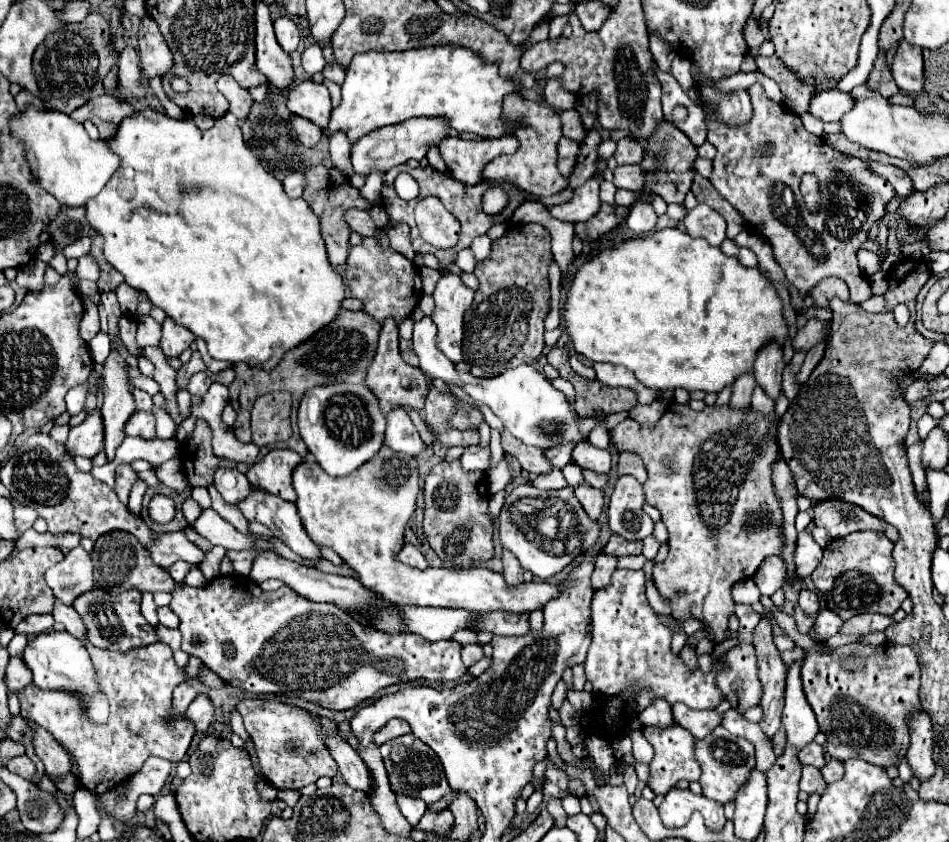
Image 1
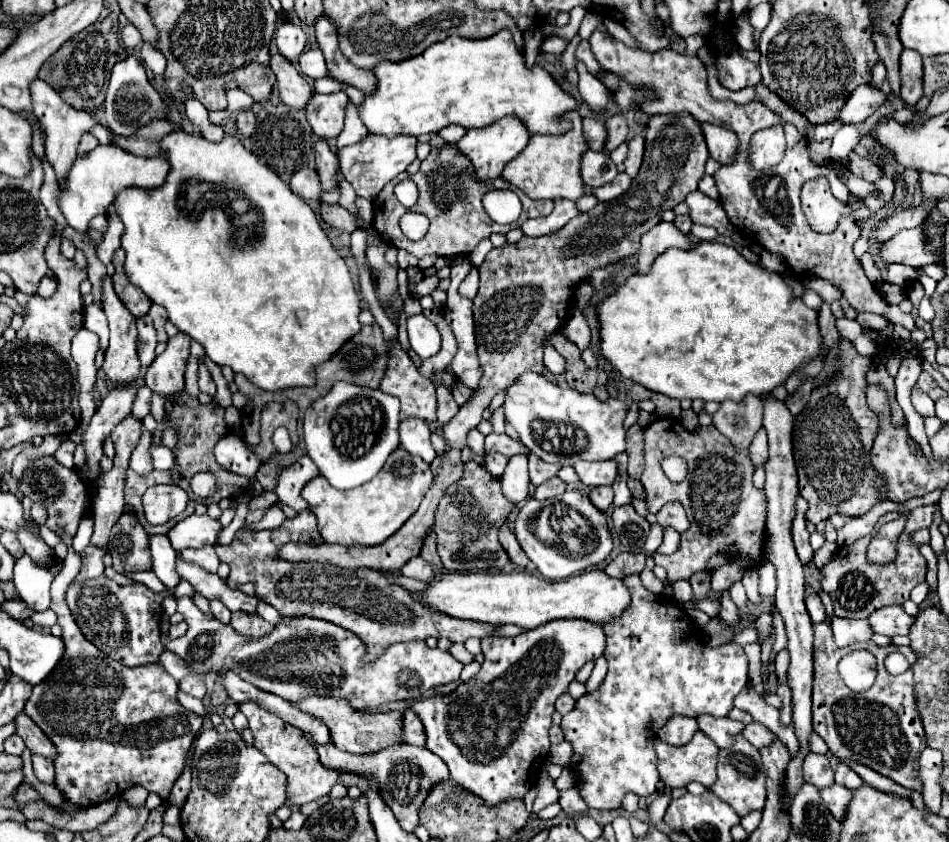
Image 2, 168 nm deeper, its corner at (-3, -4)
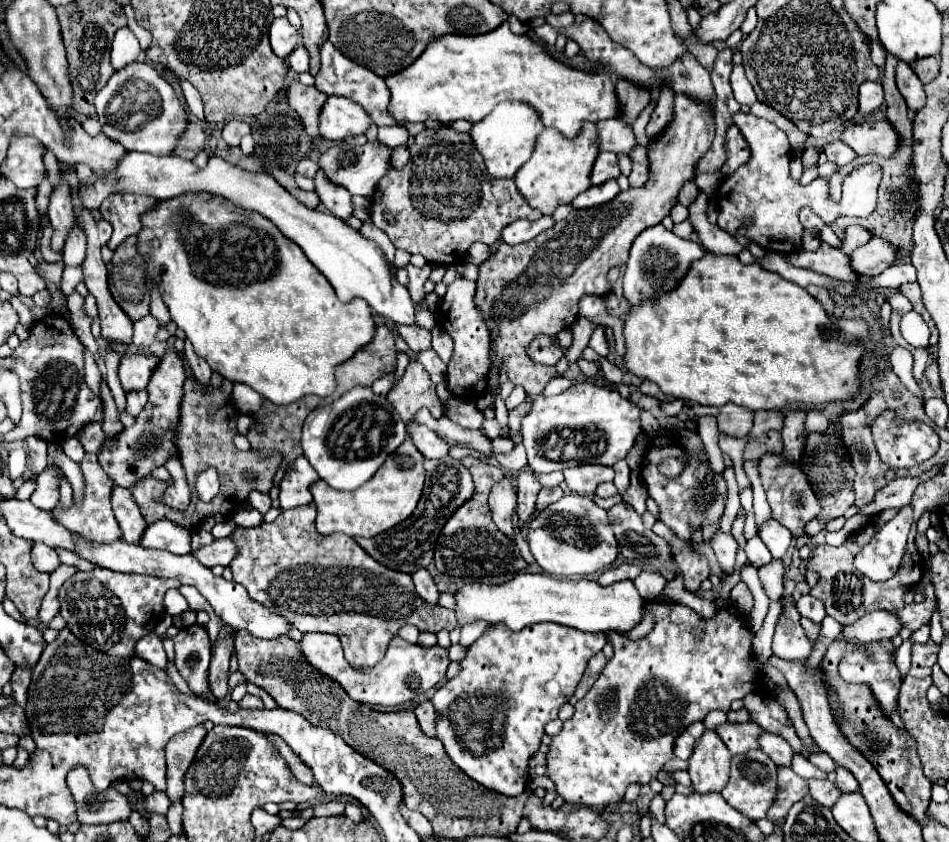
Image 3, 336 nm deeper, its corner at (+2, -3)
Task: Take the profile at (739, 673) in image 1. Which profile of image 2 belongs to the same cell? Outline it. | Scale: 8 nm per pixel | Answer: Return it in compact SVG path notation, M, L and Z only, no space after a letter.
M733 582L731 588L729 588L729 592L731 592L733 602L735 602L739 608L743 608L745 602L747 602L747 596L745 596L745 588L743 588L743 584L741 584L741 582Z

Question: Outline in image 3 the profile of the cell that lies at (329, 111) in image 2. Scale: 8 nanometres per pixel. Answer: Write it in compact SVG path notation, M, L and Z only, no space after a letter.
M330 95L322 105L318 131L322 139L342 141L348 135L366 133L368 125L372 125L372 119L362 107L358 107L358 103L346 97Z

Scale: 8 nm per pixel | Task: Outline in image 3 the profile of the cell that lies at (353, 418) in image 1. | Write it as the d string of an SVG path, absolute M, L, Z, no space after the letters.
M352 387L346 395L336 399L326 407L314 409L302 427L302 449L310 465L316 469L320 479L338 491L354 491L364 485L384 463L384 459L406 439L406 425L402 423L398 411L386 401L386 397L374 395L370 387Z

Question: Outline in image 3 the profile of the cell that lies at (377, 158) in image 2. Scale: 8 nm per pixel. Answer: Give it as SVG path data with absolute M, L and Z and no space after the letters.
M368 141L366 145L348 145L340 143L336 147L330 147L328 151L322 153L320 157L320 169L326 173L326 177L334 183L342 183L350 191L350 195L360 195L360 197L370 197L380 183L380 179L392 169L392 147L380 143L380 141Z

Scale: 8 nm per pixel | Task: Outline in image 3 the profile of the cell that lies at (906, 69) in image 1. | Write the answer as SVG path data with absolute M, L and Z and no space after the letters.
M898 61L898 67L896 67L896 83L898 83L898 91L906 99L908 109L918 111L924 105L926 95L924 95L924 89L922 89L920 79L914 75L914 71L912 71L912 67L908 63Z

